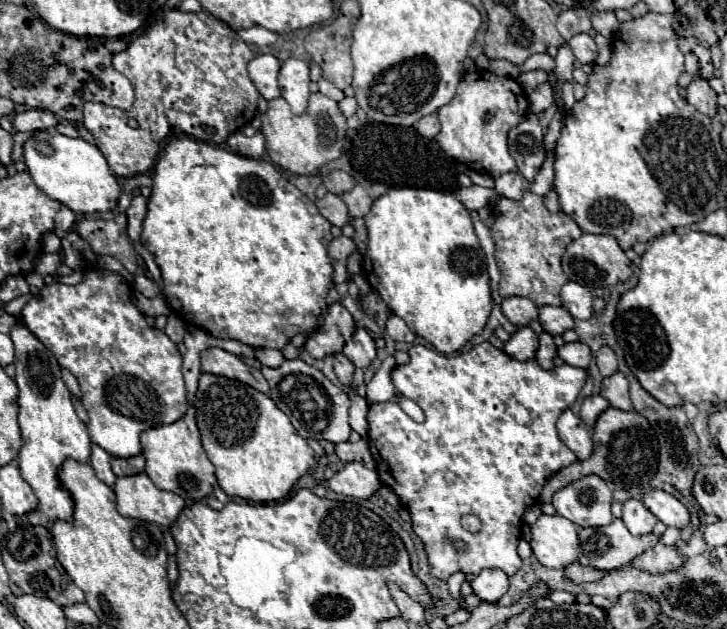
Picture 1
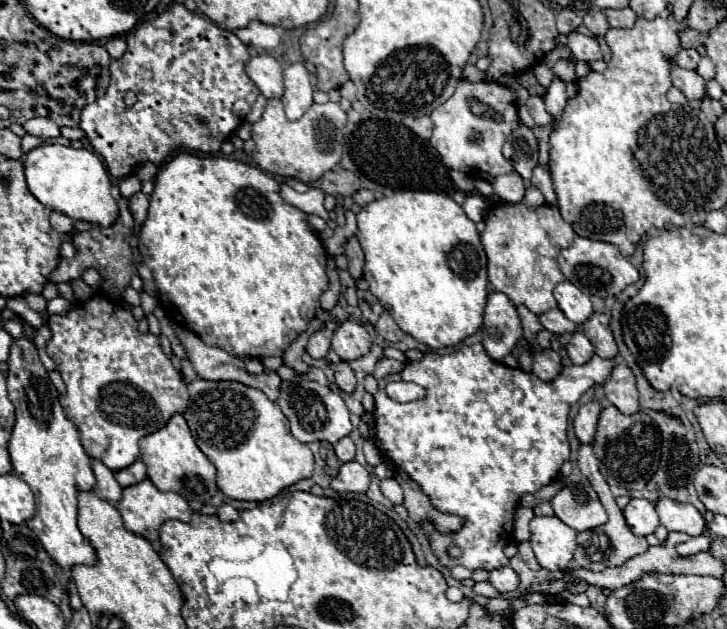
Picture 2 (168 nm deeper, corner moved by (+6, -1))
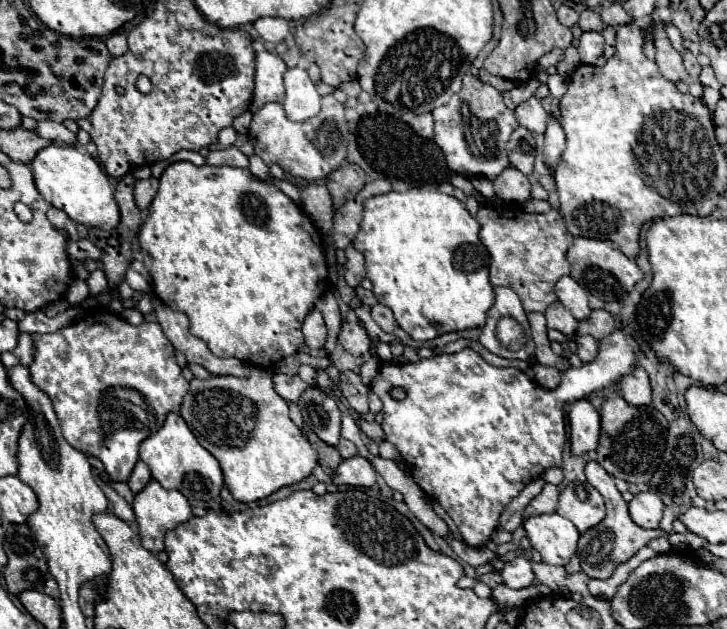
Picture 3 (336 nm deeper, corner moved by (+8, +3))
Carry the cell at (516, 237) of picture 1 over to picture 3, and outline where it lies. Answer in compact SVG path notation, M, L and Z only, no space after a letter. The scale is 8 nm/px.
M480 208L476 214L480 222L480 240L490 252L490 282L492 286L512 288L526 312L544 312L558 298L554 284L560 276L570 274L566 250L574 236L566 230L562 216L556 210L546 214L530 214L524 210L494 210Z

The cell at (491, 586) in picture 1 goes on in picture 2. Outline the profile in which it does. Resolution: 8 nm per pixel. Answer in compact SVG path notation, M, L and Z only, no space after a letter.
M510 566L492 570L488 582L490 582L500 594L510 594L510 592L514 592L514 590L518 588L518 576L516 576L516 572L514 572Z

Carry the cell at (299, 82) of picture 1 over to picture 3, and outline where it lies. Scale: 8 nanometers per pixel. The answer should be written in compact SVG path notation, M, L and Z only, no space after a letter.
M290 68L284 74L284 86L286 86L284 110L290 120L302 122L320 112L320 94L316 92L316 86L308 78L306 70Z

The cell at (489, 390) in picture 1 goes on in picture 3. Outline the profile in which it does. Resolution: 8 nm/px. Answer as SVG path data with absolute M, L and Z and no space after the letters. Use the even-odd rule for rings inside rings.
M618 328L600 342L600 354L596 360L582 364L580 368L568 368L556 390L544 390L540 384L528 380L518 368L496 368L482 360L472 348L426 358L416 364L384 362L370 388L382 400L382 430L386 440L390 440L404 456L414 482L452 516L466 544L480 548L496 530L504 506L516 498L528 482L540 478L544 470L562 466L562 448L566 442L564 404L616 384L622 376L632 374L634 368L636 354L628 344L624 330ZM394 386L402 386L408 396L400 402L390 398L388 392Z

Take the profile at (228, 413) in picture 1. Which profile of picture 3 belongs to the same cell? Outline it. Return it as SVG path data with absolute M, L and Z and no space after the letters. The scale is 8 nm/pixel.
M254 368L248 378L194 378L184 396L180 416L198 442L220 462L224 484L240 502L256 502L282 486L296 484L310 476L318 464L316 450L290 420L286 400L274 392L270 368Z

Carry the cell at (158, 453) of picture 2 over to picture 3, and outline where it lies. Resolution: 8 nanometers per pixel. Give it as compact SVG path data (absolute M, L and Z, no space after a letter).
M170 412L166 416L164 426L140 444L140 460L148 464L154 480L158 480L164 488L180 490L190 502L214 502L218 500L220 490L224 486L218 460L206 448L200 446L184 418L176 412Z

